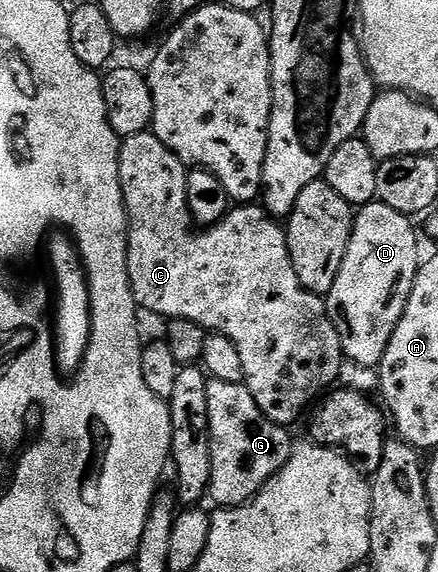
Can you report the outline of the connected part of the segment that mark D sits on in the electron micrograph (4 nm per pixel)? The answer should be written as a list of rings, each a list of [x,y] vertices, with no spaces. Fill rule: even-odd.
[[[378,199],[362,206],[354,214],[354,218],[351,242],[341,263],[341,271],[330,293],[326,294],[325,300],[331,319],[339,328],[340,337],[343,338],[344,358],[348,362],[375,367],[385,355],[389,339],[393,339],[393,331],[397,323],[401,323],[401,315],[409,303],[409,295],[413,291],[415,276],[418,275],[421,264],[419,237],[411,226],[412,218],[408,214],[397,211]]]

